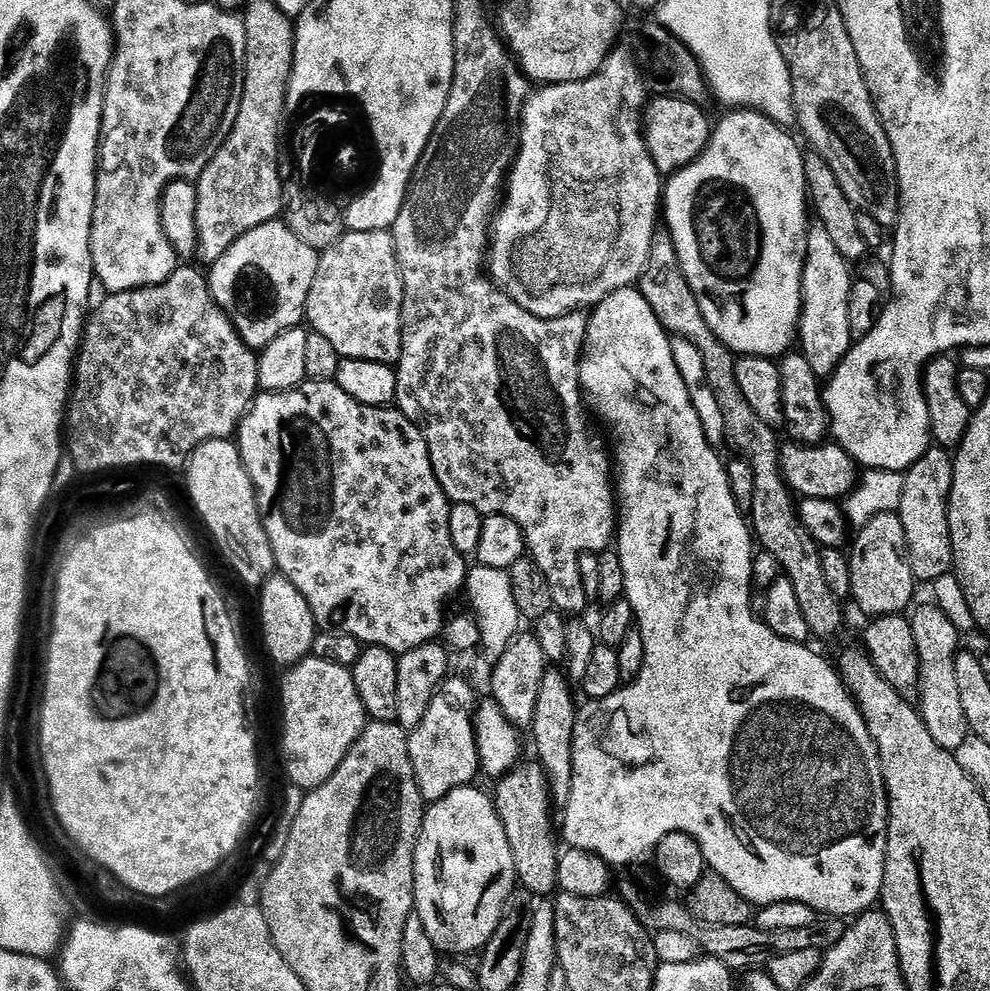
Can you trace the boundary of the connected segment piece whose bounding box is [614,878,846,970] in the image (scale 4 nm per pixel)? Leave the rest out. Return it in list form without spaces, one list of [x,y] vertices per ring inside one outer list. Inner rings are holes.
[[[617,879],[614,890],[622,890],[618,898],[626,898],[630,902],[629,910],[638,918],[642,927],[649,933],[673,932],[684,934],[686,938],[696,944],[697,949],[705,957],[722,962],[733,970],[751,969],[753,966],[763,965],[775,956],[795,954],[797,950],[827,950],[839,942],[846,927],[840,918],[818,918],[810,922],[810,926],[802,926],[791,930],[762,930],[752,924],[742,926],[710,926],[696,921],[687,903],[676,900],[659,900],[648,888],[643,888],[636,880]]]

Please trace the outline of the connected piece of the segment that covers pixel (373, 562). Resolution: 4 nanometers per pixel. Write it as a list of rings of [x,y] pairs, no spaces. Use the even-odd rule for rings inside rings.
[[[305,379],[304,383],[301,384],[300,387],[292,388],[288,392],[264,392],[263,394],[257,395],[256,399],[252,402],[252,407],[245,412],[243,420],[240,421],[240,427],[238,429],[238,445],[242,462],[244,463],[244,469],[248,472],[252,479],[252,487],[255,489],[256,507],[259,508],[262,513],[264,530],[268,535],[270,550],[274,552],[274,558],[276,559],[276,566],[279,575],[284,576],[290,582],[294,582],[294,586],[298,590],[298,594],[302,594],[302,598],[306,598],[306,602],[310,606],[310,610],[316,619],[317,629],[350,634],[354,638],[358,638],[361,645],[371,646],[374,648],[385,648],[386,650],[390,650],[397,654],[409,652],[423,644],[431,644],[441,635],[442,629],[446,623],[446,615],[444,616],[444,603],[446,603],[447,600],[459,590],[459,588],[461,591],[461,589],[465,587],[468,579],[469,565],[466,563],[465,556],[454,546],[454,542],[450,542],[450,514],[448,513],[450,501],[444,492],[444,488],[439,486],[439,482],[435,478],[434,470],[431,466],[430,454],[427,450],[426,439],[423,437],[423,434],[420,433],[418,425],[411,424],[411,422],[404,417],[403,412],[397,410],[395,407],[385,406],[382,408],[375,408],[374,406],[366,406],[362,402],[358,402],[354,398],[350,398],[350,394],[346,394],[346,390],[339,388],[335,380]]]

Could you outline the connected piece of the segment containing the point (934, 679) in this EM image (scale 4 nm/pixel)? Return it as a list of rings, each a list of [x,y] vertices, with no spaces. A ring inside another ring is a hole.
[[[932,602],[925,608],[918,609],[916,613],[911,613],[910,619],[920,663],[918,711],[930,738],[934,738],[938,746],[954,754],[970,735],[966,714],[962,711],[962,698],[958,695],[958,682],[954,679],[954,662],[961,647],[962,633],[948,620],[944,611]]]

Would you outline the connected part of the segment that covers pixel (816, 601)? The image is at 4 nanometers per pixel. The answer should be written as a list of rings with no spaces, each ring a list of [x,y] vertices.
[[[657,235],[650,250],[649,262],[638,283],[640,293],[650,302],[650,310],[658,318],[664,331],[673,337],[680,337],[693,343],[702,356],[705,366],[706,382],[714,392],[715,401],[722,410],[725,427],[724,443],[732,447],[733,453],[739,454],[748,461],[754,470],[754,498],[750,509],[750,527],[754,540],[763,551],[769,552],[777,559],[782,575],[794,586],[794,595],[806,618],[806,626],[813,637],[828,640],[836,636],[844,628],[844,607],[842,601],[826,586],[826,577],[822,571],[822,558],[814,538],[810,538],[807,530],[799,524],[797,511],[794,509],[794,496],[780,475],[780,458],[778,441],[773,425],[762,422],[754,410],[750,410],[750,402],[742,398],[742,390],[738,390],[738,378],[734,378],[737,357],[731,348],[722,343],[706,326],[706,318],[698,310],[698,302],[690,290],[680,270],[678,256],[667,235]]]

